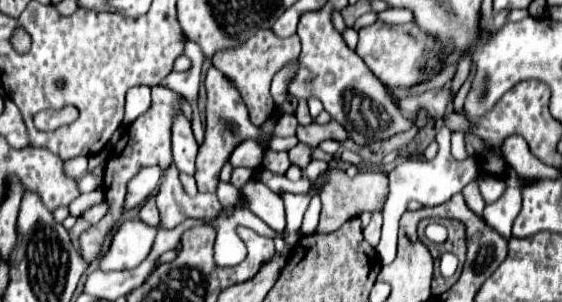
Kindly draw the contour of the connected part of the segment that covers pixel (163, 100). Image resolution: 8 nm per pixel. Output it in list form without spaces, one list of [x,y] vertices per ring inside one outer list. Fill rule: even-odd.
[[[155,86],[153,88],[153,102],[151,102],[149,110],[145,114],[141,114],[127,128],[127,134],[123,134],[121,140],[115,144],[115,160],[107,162],[107,172],[105,172],[107,202],[111,204],[109,216],[105,216],[105,220],[101,220],[93,228],[89,228],[85,234],[81,234],[81,252],[83,252],[83,258],[87,262],[91,262],[99,254],[107,230],[121,218],[119,216],[119,206],[123,204],[123,196],[127,192],[129,180],[133,176],[137,176],[139,170],[145,168],[145,166],[159,166],[165,172],[173,164],[173,156],[171,156],[171,126],[173,126],[173,118],[175,118],[177,112],[183,112],[183,110],[181,110],[181,106],[175,106],[175,94],[171,90],[167,90],[167,88]]]

